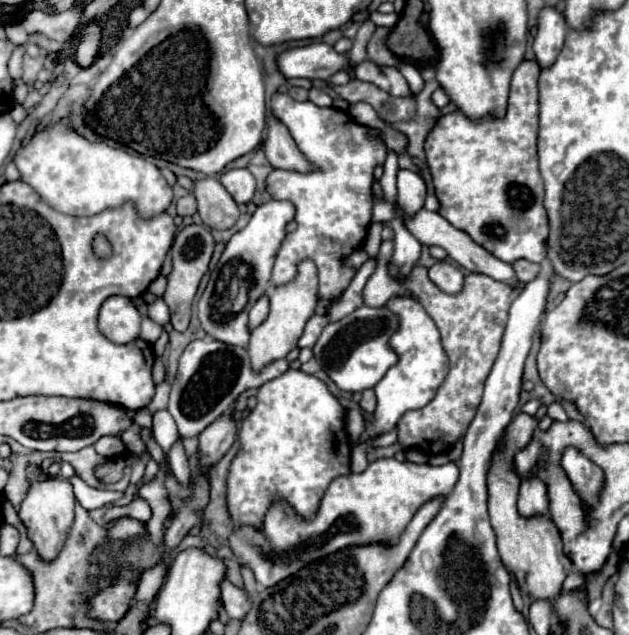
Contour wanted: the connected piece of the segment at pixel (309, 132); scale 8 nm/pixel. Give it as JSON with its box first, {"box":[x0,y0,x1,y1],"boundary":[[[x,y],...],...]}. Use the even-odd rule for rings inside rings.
{"box":[265,93,386,299],"boundary":[[[274,93],[270,99],[270,109],[272,109],[272,115],[288,127],[298,149],[314,165],[314,171],[305,174],[274,169],[266,179],[265,188],[274,199],[290,199],[296,205],[294,219],[298,223],[298,229],[294,233],[288,233],[288,237],[284,239],[284,243],[278,251],[270,285],[274,287],[274,285],[284,285],[286,281],[290,281],[296,273],[296,263],[310,257],[318,265],[318,277],[320,277],[318,297],[334,299],[348,287],[350,279],[354,277],[354,271],[346,267],[344,259],[362,245],[362,241],[368,233],[370,201],[366,201],[366,193],[370,193],[370,185],[374,179],[374,175],[372,175],[374,167],[382,165],[386,159],[386,145],[380,139],[368,137],[368,129],[364,125],[356,123],[346,111],[338,111],[334,107],[318,107],[312,101],[300,103],[300,101],[294,101],[288,93]]]}

